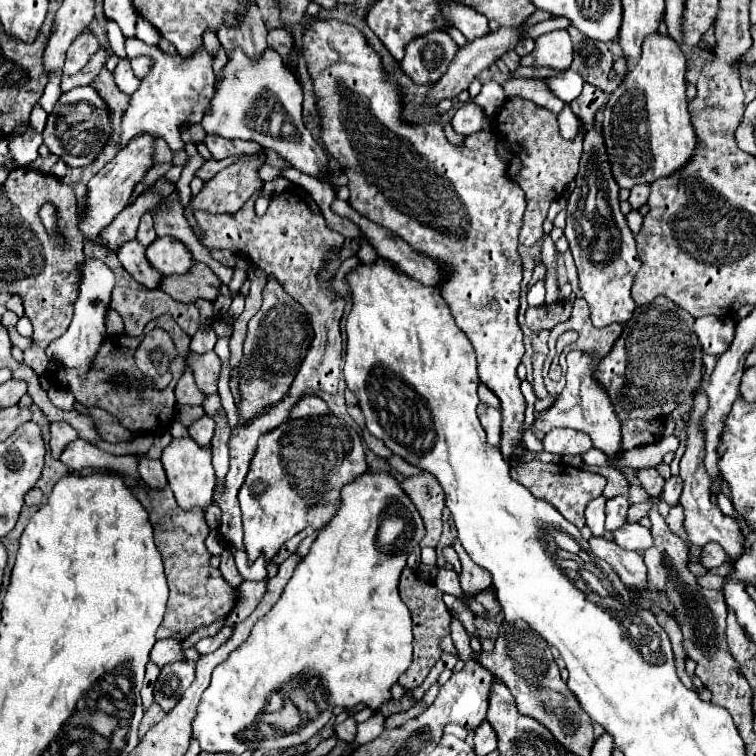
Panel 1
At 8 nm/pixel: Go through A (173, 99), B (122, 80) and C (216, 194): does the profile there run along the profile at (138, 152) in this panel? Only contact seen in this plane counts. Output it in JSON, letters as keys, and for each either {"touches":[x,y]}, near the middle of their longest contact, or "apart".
{"A":{"touches":[140,133]},"B":"apart","C":"apart"}

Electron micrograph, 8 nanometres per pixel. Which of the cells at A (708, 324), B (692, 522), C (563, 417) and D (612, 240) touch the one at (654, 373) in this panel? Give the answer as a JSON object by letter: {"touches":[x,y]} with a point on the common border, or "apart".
{"A":{"touches":[697,336]},"B":{"touches":[695,391]},"C":{"touches":[605,389]},"D":{"touches":[631,316]}}

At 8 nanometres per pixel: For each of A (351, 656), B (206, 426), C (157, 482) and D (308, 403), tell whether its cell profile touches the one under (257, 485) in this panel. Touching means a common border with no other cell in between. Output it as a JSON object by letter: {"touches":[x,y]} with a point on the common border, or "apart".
{"A":{"touches":[339,498]},"B":"apart","C":"apart","D":{"touches":[309,416]}}

